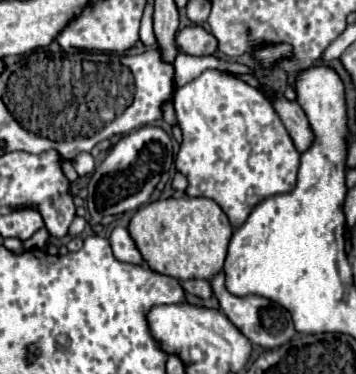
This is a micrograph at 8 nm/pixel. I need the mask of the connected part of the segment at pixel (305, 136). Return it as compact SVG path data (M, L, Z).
M260 85L260 91L264 93L264 97L272 103L274 111L280 115L282 123L286 125L296 149L302 153L306 151L310 145L312 145L312 131L310 131L310 125L308 125L308 119L304 115L304 111L300 109L300 105L296 101L290 101L284 97L282 91L276 91L272 89L270 85Z

